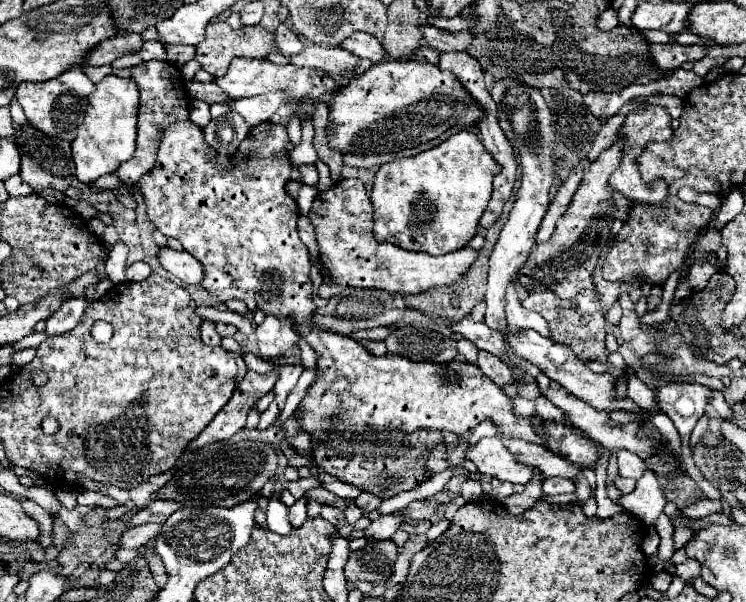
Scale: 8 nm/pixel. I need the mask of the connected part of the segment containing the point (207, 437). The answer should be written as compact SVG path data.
M248 371L246 377L238 383L232 399L220 409L220 413L206 425L206 429L190 441L190 449L206 447L212 443L218 443L222 439L230 439L236 431L240 431L246 423L248 411L254 407L254 403L268 391L272 391L276 383L276 375L258 375L254 371Z

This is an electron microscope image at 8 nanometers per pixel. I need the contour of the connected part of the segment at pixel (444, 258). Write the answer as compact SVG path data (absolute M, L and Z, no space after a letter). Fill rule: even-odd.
M342 179L330 189L318 193L308 219L316 229L320 245L320 271L324 281L318 295L324 299L334 297L346 287L386 289L390 293L422 293L432 287L452 285L452 281L458 281L458 277L468 271L468 265L476 259L476 251L470 247L434 257L428 253L398 249L398 245L388 241L378 241L372 233L374 223L368 191L360 179Z

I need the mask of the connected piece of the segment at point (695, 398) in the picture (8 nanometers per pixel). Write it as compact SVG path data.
M666 383L656 393L656 401L658 401L660 409L674 421L676 429L682 435L682 451L684 453L690 451L690 435L692 435L692 429L694 429L696 421L700 419L700 415L704 413L706 401L710 401L710 397L712 397L712 389L710 387L704 387L704 385L696 385L696 383Z

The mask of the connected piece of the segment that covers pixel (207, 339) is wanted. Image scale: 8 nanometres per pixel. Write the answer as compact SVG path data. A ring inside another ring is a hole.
M202 321L200 325L200 337L206 345L220 345L220 335L214 329L212 321Z

